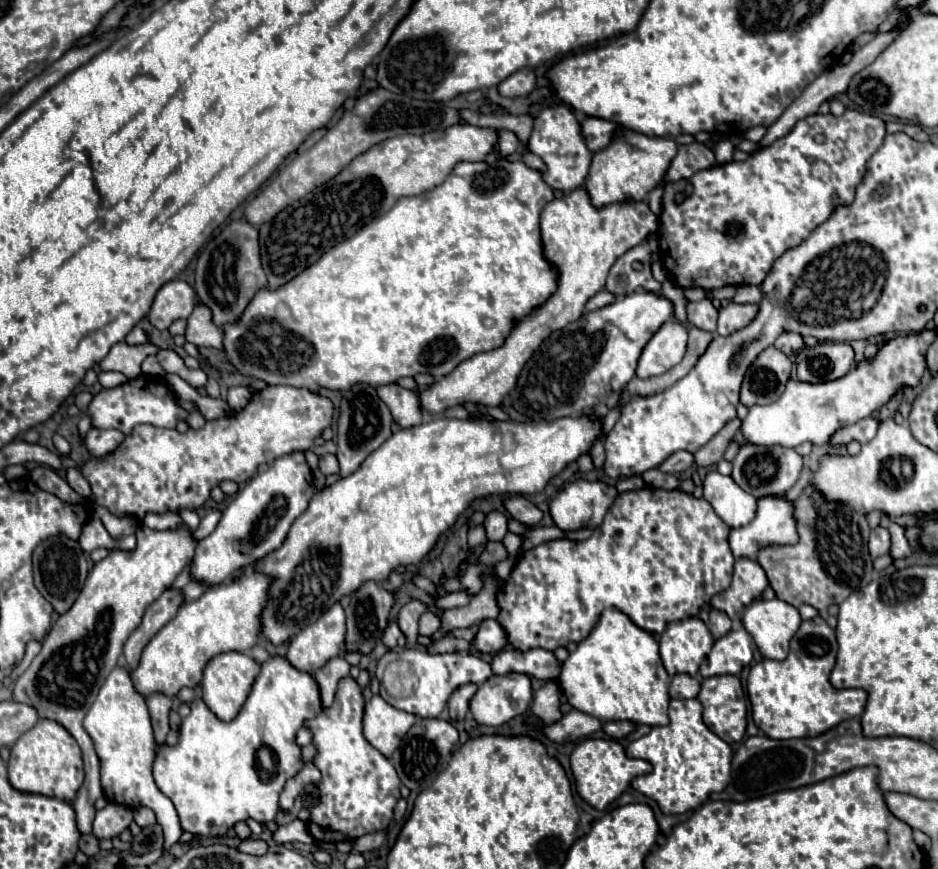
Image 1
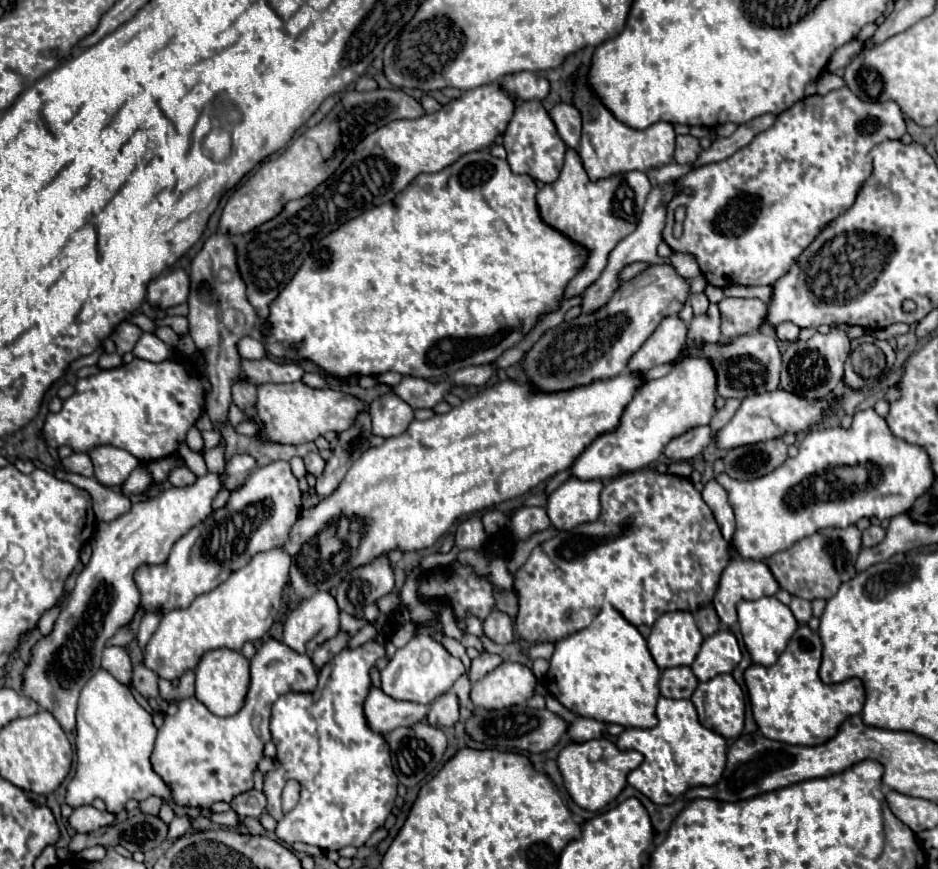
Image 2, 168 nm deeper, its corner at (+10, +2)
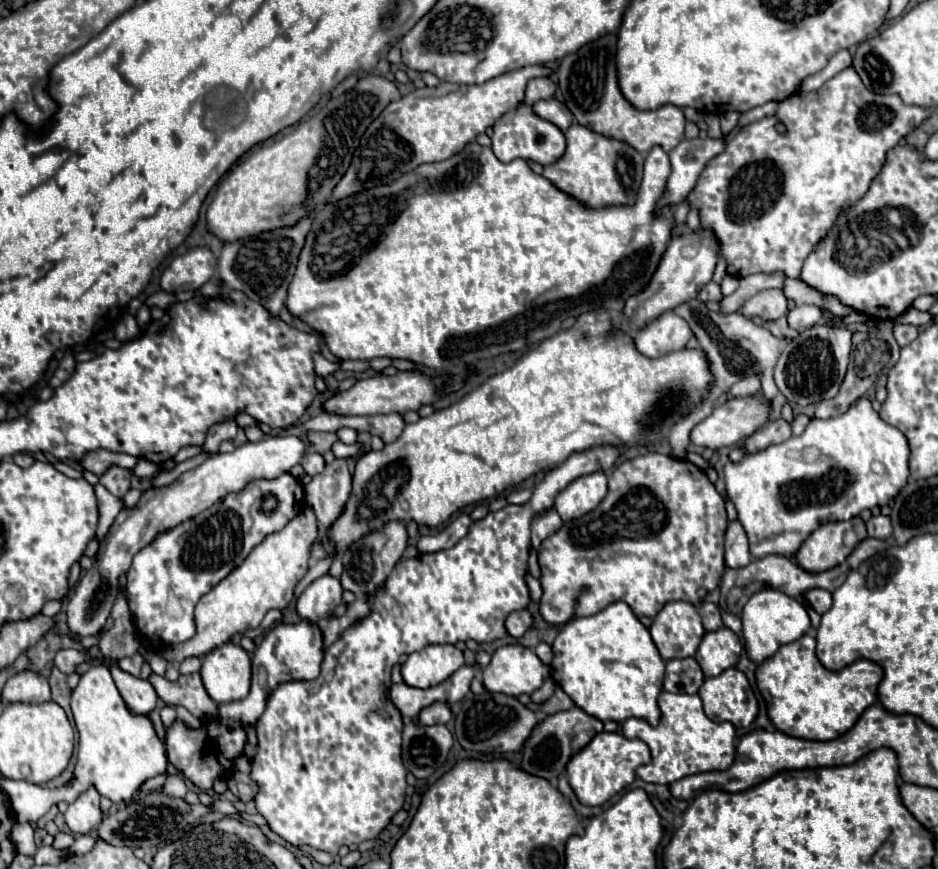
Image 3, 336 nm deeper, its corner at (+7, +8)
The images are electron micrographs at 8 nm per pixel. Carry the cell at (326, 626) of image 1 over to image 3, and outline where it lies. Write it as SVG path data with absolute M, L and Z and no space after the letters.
M323 575L301 593L301 597L297 599L297 613L301 619L317 623L319 619L327 619L341 601L343 587L339 579L333 575Z

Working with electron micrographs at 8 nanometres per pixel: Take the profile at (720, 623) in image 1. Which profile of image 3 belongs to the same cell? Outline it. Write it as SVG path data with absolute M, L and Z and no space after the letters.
M705 601L705 603L699 607L699 615L701 615L701 619L703 619L705 631L717 631L719 627L723 627L719 607L713 605L713 603L707 603L707 601Z

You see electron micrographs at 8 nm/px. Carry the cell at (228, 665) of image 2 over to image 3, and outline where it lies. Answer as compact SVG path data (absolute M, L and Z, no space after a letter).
M223 643L205 655L201 677L215 703L231 703L249 693L251 659L241 645Z

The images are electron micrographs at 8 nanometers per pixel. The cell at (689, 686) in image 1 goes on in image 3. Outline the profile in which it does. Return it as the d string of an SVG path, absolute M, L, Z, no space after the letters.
M693 657L669 659L663 689L671 693L697 693L705 681L699 663Z

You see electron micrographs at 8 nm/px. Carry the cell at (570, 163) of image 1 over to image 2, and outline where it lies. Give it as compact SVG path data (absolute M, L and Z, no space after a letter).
M524 101L514 111L514 117L504 131L504 149L508 151L512 173L526 173L542 183L554 183L558 179L566 155L566 145L558 137L556 125L550 121L550 113L544 109L542 101Z

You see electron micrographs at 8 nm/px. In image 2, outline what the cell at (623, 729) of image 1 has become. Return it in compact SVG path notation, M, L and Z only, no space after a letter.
M578 717L574 723L570 723L568 733L570 733L572 741L578 741L578 743L590 741L590 739L598 739L598 737L606 735L606 723L596 721L596 719Z

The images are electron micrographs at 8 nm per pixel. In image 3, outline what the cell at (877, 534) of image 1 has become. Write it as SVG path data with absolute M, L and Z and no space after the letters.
M877 515L867 521L867 531L869 531L869 537L873 539L889 539L893 533L893 527L891 527L889 517Z

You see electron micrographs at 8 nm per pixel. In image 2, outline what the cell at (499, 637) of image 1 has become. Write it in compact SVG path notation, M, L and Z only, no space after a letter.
M494 609L490 613L490 617L486 617L486 621L482 623L482 627L484 627L484 635L488 639L492 639L494 643L506 645L506 643L512 643L512 639L514 639L512 619L506 613L498 611L498 609Z

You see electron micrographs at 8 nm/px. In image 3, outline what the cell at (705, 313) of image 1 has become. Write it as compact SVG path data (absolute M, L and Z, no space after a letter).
M707 283L705 287L703 287L703 291L699 293L699 299L701 301L721 301L723 299L723 293L721 293L721 287L719 287L719 283Z

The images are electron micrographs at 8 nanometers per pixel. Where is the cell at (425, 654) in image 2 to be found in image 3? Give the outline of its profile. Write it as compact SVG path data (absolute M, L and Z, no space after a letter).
M429 645L409 655L401 667L401 675L407 685L427 689L445 681L463 663L463 653L455 645Z

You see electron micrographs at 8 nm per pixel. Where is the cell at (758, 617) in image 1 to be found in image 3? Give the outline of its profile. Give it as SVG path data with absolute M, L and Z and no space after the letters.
M763 589L763 591L753 593L747 605L743 607L741 619L743 619L743 639L745 639L747 657L753 663L763 663L781 645L797 641L801 635L805 635L811 629L811 619L805 607L797 599L791 599L783 591L777 591L777 589Z

